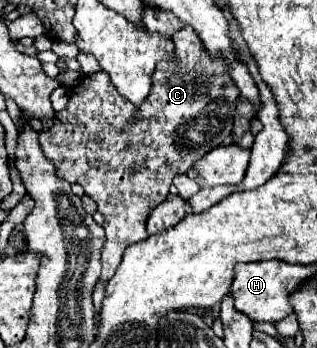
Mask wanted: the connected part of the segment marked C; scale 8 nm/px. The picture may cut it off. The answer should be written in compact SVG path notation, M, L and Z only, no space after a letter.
M184 26L172 36L174 42L174 60L160 62L154 70L154 84L148 98L154 98L154 116L136 118L136 108L128 104L116 88L112 88L106 72L96 72L84 76L78 86L70 90L70 98L64 110L58 112L58 120L50 130L40 132L40 146L44 146L44 156L48 156L56 166L56 176L66 182L80 182L84 192L98 204L98 212L104 214L106 244L102 248L102 276L100 280L108 282L116 272L126 246L148 238L146 220L150 212L168 198L172 180L176 174L188 172L188 168L208 154L212 148L220 146L232 132L232 118L238 100L238 88L230 80L224 64L220 60L208 58L202 48L202 42L192 32L190 26Z

